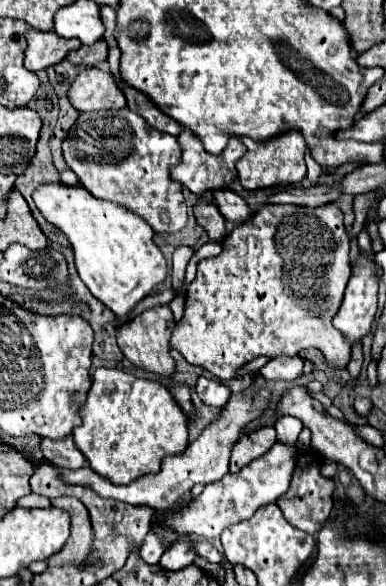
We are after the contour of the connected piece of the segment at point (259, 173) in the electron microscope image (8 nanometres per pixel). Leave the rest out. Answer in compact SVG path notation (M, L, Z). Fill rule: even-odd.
M288 131L276 141L266 141L266 143L256 143L248 137L242 137L242 143L246 145L246 155L236 163L238 169L238 179L240 185L248 191L254 189L266 189L266 187L276 187L276 185L292 185L292 183L302 183L306 179L306 163L304 163L304 153L306 153L306 143L302 139L300 131Z

